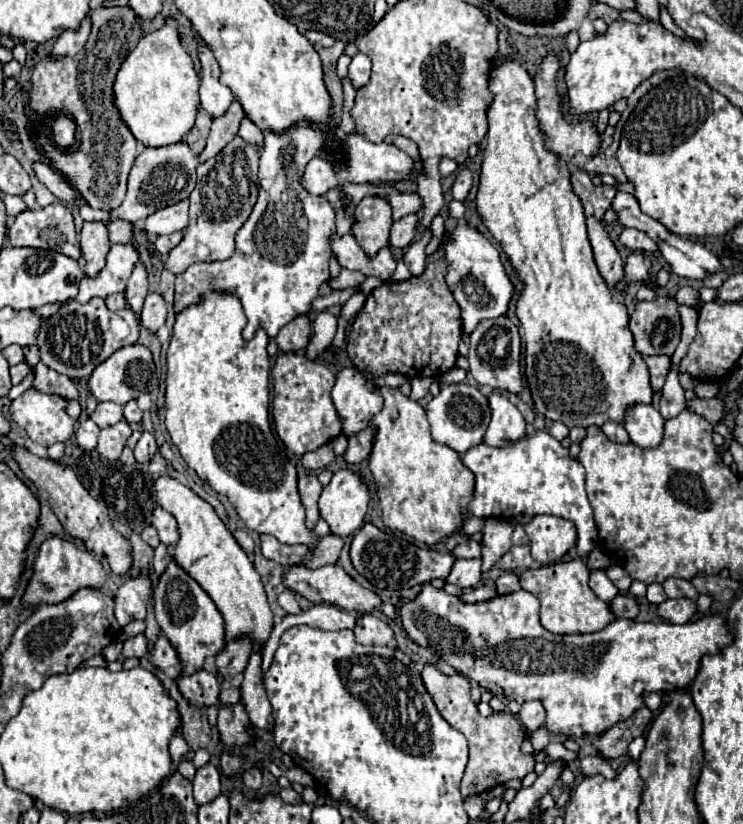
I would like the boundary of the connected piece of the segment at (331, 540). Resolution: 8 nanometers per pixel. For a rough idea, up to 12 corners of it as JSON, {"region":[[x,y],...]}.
{"region":[[338,535],[318,541],[306,567],[334,565],[344,541]]}

